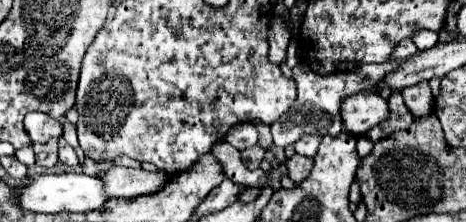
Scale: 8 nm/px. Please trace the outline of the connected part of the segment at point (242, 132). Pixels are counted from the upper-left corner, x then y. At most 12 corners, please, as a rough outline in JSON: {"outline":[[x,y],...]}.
{"outline":[[239,127],[227,141],[239,151],[257,145],[257,127]]}

